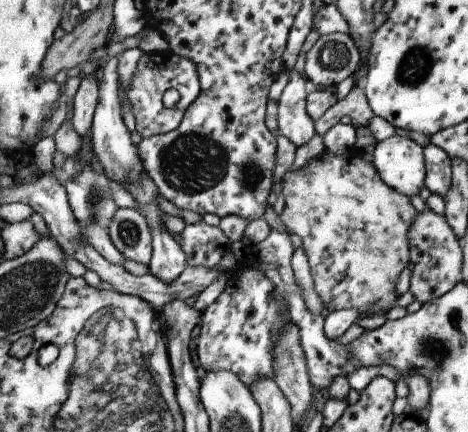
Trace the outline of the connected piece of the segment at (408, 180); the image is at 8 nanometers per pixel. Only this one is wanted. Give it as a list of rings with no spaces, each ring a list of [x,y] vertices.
[[[395,134],[378,142],[372,162],[388,186],[406,196],[418,195],[426,174],[422,151],[416,142]]]

